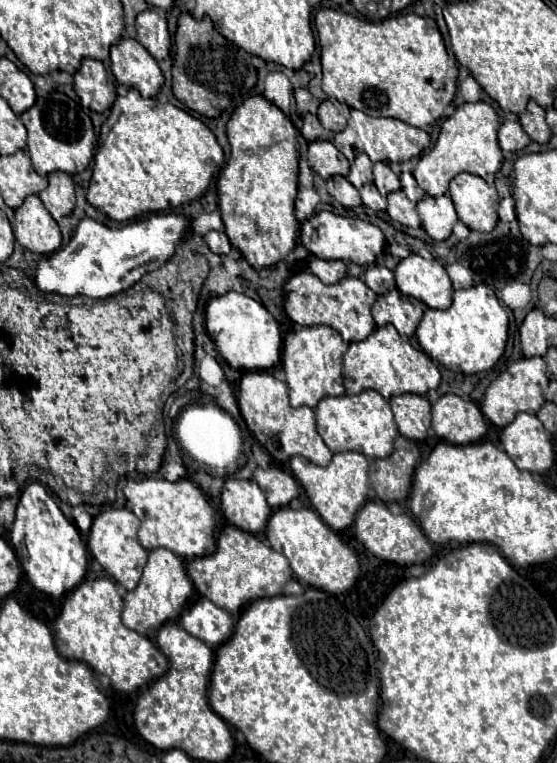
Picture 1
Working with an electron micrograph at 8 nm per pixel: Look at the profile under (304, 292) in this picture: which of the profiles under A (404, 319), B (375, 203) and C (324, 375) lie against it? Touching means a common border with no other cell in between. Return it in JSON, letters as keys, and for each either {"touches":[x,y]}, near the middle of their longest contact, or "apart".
{"A":{"touches":[371,312]},"B":"apart","C":{"touches":[328,326]}}

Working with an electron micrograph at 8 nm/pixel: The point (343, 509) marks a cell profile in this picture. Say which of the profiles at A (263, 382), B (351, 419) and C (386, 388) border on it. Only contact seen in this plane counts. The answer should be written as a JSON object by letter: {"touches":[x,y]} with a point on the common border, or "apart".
{"A":{"touches":[312,461]},"B":{"touches":[353,450]},"C":"apart"}

